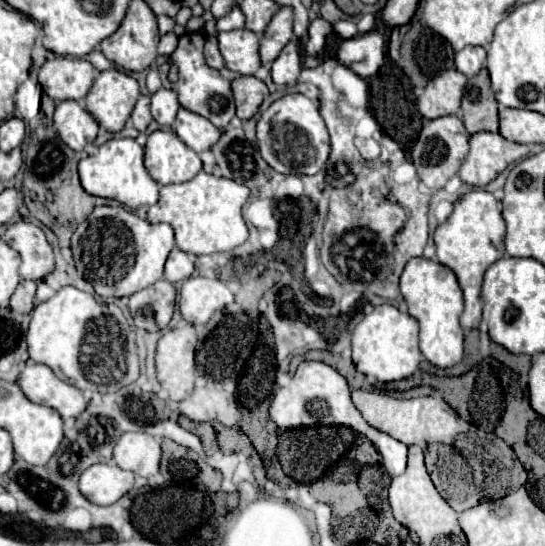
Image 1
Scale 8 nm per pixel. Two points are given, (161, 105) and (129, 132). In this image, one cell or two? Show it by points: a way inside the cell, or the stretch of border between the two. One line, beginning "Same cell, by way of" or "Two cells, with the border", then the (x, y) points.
Two cells, with the border (152, 118), (154, 118), (154, 120), (156, 120), (156, 122), (161, 127)

